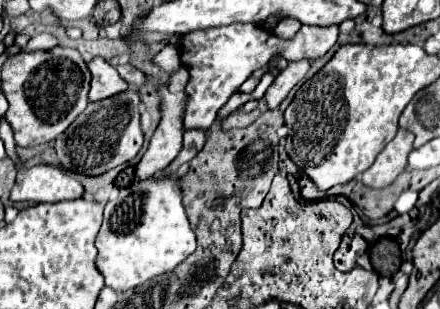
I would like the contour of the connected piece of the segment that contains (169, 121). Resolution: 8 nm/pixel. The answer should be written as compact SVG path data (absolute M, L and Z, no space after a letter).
M162 86L160 96L164 100L162 120L150 140L148 150L144 152L142 160L136 164L134 174L138 180L146 180L162 172L178 156L182 148L182 132L184 132L182 116L184 116L184 106L186 106L184 92L174 94Z

